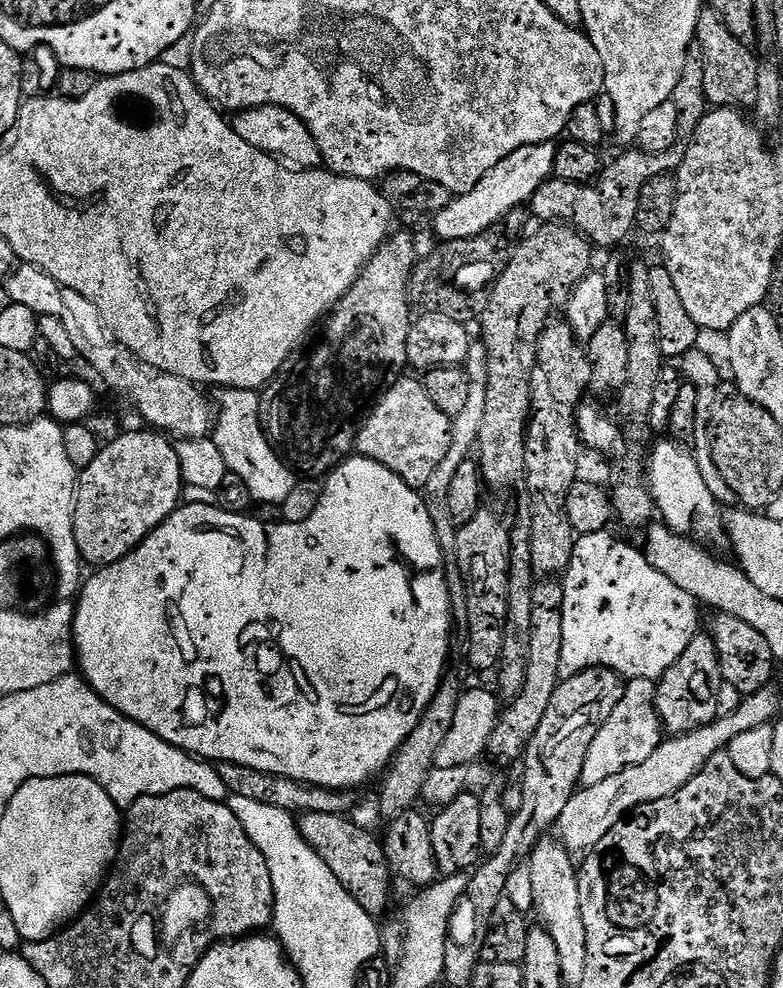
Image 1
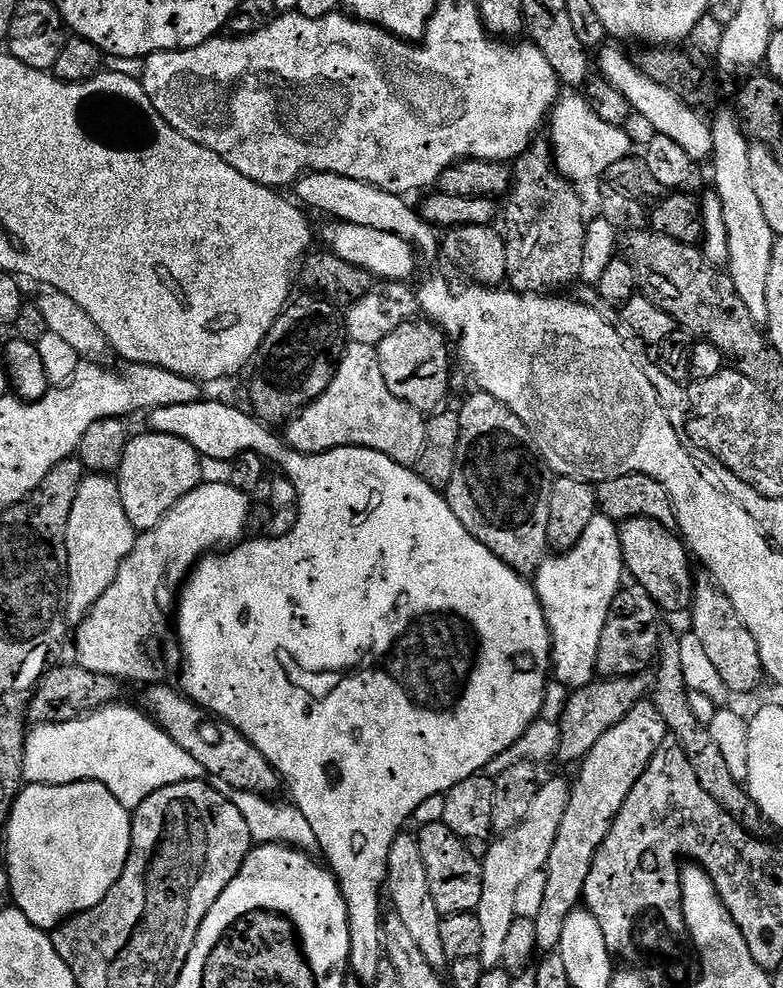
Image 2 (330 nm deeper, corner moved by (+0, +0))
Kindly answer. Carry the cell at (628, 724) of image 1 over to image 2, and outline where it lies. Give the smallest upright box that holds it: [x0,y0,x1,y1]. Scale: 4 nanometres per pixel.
[475,780,569,969]

